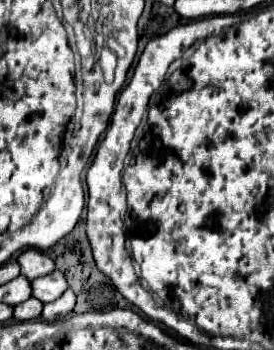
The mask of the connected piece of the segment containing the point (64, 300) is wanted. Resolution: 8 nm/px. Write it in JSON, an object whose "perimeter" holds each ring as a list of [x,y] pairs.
{"perimeter":[[[67,289],[57,301],[51,301],[43,307],[43,319],[45,321],[57,321],[57,319],[63,319],[65,315],[69,315],[75,307],[75,293],[71,289]]]}

